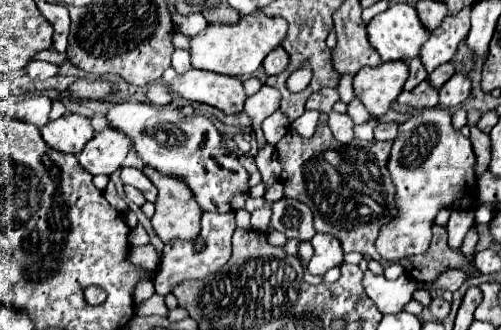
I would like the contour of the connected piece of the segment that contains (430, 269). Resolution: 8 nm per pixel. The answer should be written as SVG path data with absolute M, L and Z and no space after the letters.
M434 225L432 231L434 231L434 237L432 237L428 251L408 259L413 269L410 273L411 277L419 280L422 275L422 283L434 281L440 273L444 273L448 269L460 269L468 275L476 275L476 267L472 265L472 261L468 261L464 255L460 255L448 247L446 229Z

